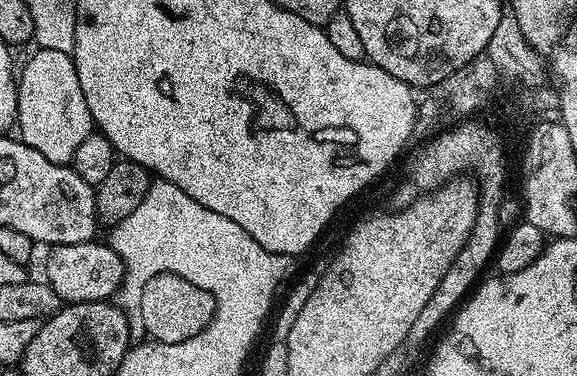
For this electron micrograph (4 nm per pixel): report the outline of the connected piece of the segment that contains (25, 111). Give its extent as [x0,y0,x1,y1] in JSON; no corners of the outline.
[16,50,92,164]

